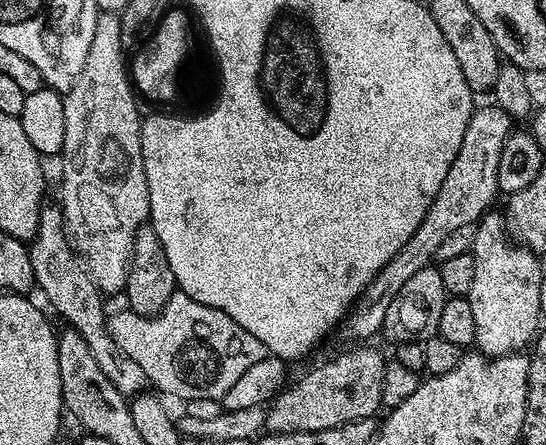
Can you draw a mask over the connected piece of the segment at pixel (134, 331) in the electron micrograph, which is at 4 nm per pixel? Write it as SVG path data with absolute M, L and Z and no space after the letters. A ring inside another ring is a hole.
M179 290L172 295L170 302L166 302L166 306L162 306L159 316L143 316L136 320L136 312L123 311L108 316L108 331L112 333L114 342L118 342L118 346L122 346L126 354L130 354L130 358L134 358L134 362L138 362L138 366L146 370L146 378L157 384L155 387L165 397L177 396L181 402L194 398L220 400L226 390L234 386L234 378L242 374L244 364L241 362L249 359L247 348L248 344L250 345L250 337L246 330L239 328L226 314L202 302L194 302L194 298Z

